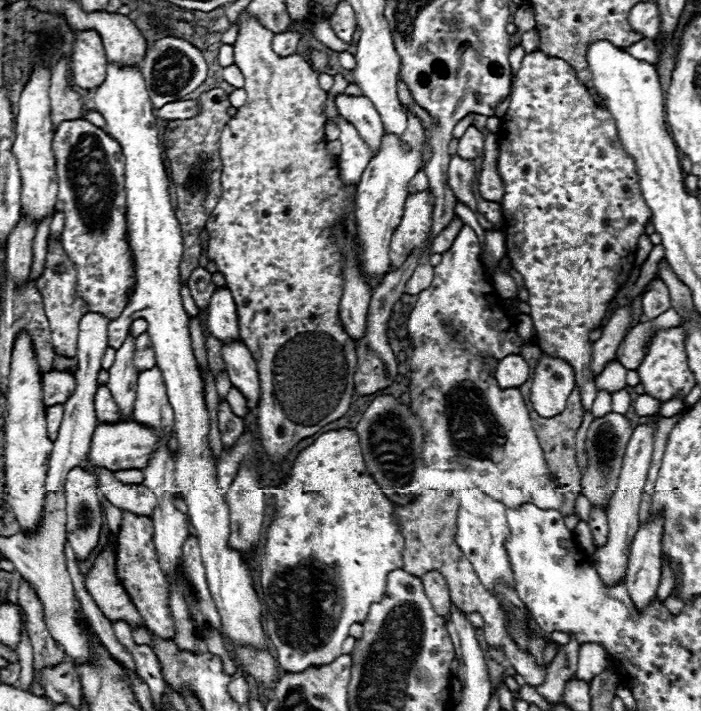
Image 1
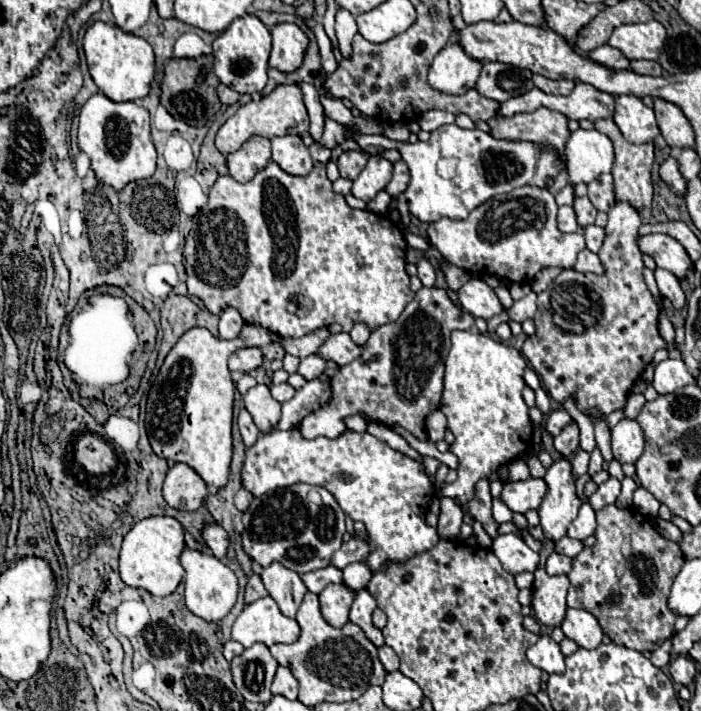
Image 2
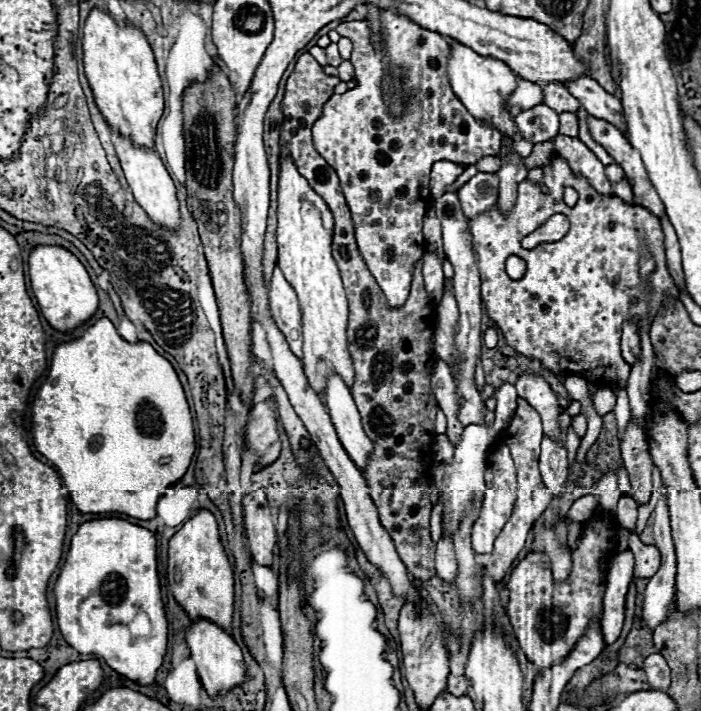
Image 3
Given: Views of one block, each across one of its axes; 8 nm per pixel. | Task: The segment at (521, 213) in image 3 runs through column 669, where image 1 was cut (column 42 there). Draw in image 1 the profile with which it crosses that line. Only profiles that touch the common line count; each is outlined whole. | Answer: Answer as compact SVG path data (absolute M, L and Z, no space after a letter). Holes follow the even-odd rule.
M48 238L48 252L46 252L46 264L44 264L44 272L42 276L36 280L36 288L40 290L42 298L44 298L44 312L50 324L50 332L52 332L52 346L54 352L66 358L74 358L76 356L76 336L78 336L78 322L80 318L88 312L86 302L76 294L76 266L74 262L66 256L66 252L62 250L62 242L60 240L52 240ZM64 262L66 264L66 272L64 274L56 274L54 266Z

